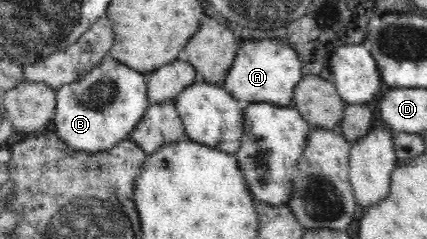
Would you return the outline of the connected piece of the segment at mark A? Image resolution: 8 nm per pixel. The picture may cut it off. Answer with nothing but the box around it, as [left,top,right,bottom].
[223,38,304,107]

